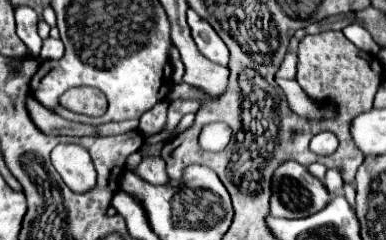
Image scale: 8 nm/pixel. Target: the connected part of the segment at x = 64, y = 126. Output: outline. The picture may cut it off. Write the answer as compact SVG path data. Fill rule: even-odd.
M33 96L27 98L27 110L31 114L31 120L39 130L45 134L67 134L67 136L111 136L111 134L121 134L129 130L137 130L135 120L127 122L115 122L115 124L101 124L101 126L83 126L79 122L69 122L51 110L43 108Z

